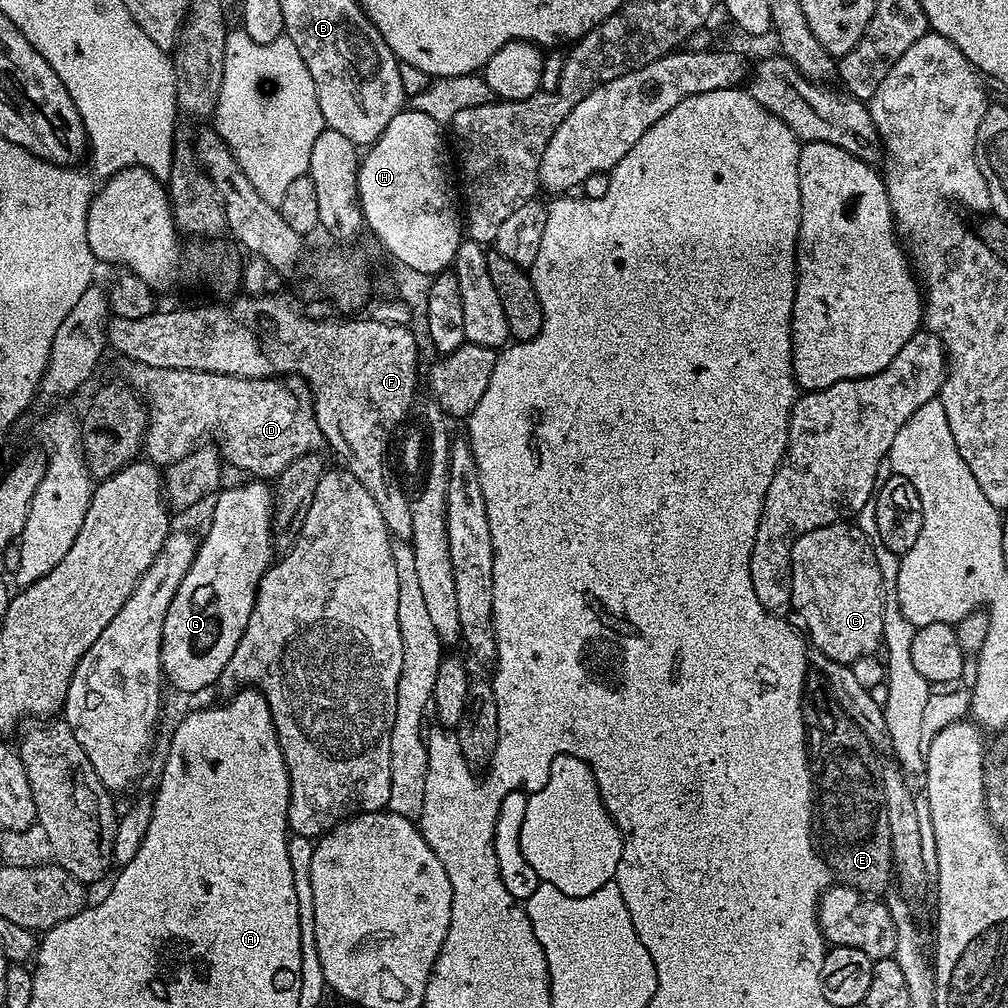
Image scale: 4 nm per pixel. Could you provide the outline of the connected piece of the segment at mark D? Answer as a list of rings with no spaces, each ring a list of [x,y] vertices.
[[[135,362],[127,367],[127,383],[140,393],[148,410],[142,452],[157,466],[167,466],[190,455],[207,432],[216,435],[221,457],[252,478],[280,476],[294,458],[302,458],[307,452],[319,453],[320,447],[325,447],[307,391],[295,392],[284,382],[268,382],[265,388],[256,388],[260,386],[213,372],[155,368]]]

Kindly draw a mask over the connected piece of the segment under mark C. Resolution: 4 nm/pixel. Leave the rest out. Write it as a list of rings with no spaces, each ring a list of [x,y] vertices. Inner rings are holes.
[[[848,522],[802,534],[792,547],[792,608],[800,611],[815,651],[840,664],[855,665],[881,647],[886,597],[873,541]]]

